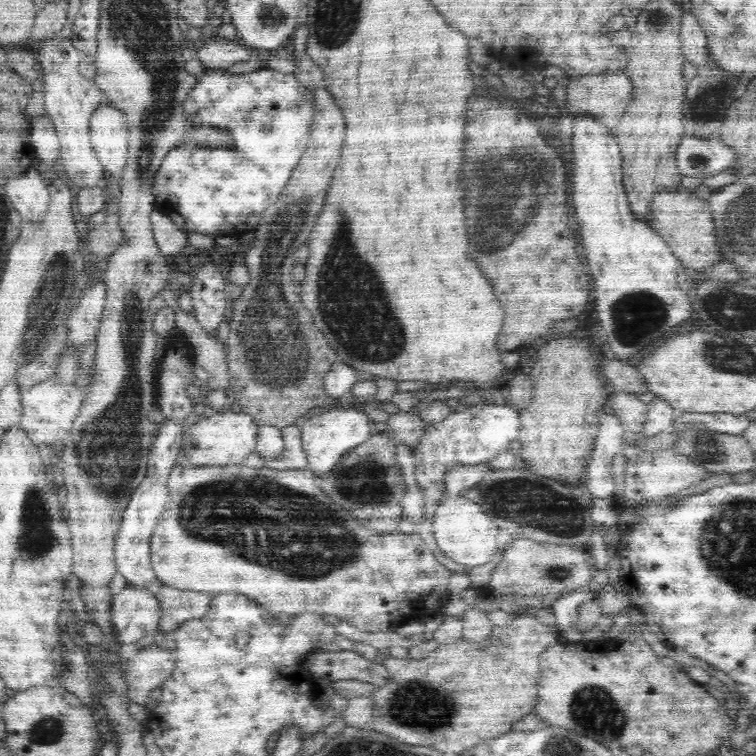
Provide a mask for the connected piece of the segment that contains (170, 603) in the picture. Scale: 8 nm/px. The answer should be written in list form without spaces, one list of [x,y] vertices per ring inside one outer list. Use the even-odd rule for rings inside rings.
[[[163,585],[156,592],[162,609],[159,629],[161,632],[174,631],[186,620],[202,618],[210,610],[212,596],[212,593],[186,591]]]

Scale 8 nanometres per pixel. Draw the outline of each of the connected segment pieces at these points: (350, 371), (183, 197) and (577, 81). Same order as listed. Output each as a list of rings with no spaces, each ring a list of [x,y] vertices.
[[[334,362],[323,380],[328,400],[346,402],[347,398],[353,397],[352,386],[358,382],[355,376],[356,370],[343,362]]]
[[[206,68],[201,74],[198,74],[198,84],[194,86],[194,90],[190,92],[190,95],[183,104],[185,118],[190,123],[190,126],[194,126],[194,128],[198,128],[198,126],[210,126],[210,128],[218,128],[218,130],[230,132],[233,136],[235,147],[233,149],[229,147],[217,147],[214,149],[199,145],[198,143],[183,141],[178,147],[172,148],[166,154],[162,166],[156,172],[156,180],[154,180],[156,202],[154,202],[154,208],[170,217],[174,221],[174,224],[186,234],[204,233],[214,235],[215,237],[231,236],[240,238],[245,233],[253,230],[257,225],[260,214],[268,210],[268,207],[278,200],[278,196],[282,194],[284,187],[290,180],[290,176],[292,176],[293,170],[297,167],[304,152],[306,152],[306,148],[308,148],[308,138],[310,138],[312,122],[314,122],[314,102],[314,94],[310,93],[292,73],[286,74],[270,68],[264,68],[250,73],[229,75],[228,73],[224,73],[224,68]]]
[[[623,71],[604,73],[603,75],[584,75],[569,78],[567,84],[566,104],[572,116],[595,116],[602,118],[601,123],[610,130],[616,128],[631,102],[633,84]]]

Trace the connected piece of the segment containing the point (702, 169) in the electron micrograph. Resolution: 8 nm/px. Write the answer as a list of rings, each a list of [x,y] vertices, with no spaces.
[[[708,135],[706,138],[684,136],[676,158],[677,169],[683,176],[700,178],[729,170],[736,164],[734,148],[728,148],[718,135]]]

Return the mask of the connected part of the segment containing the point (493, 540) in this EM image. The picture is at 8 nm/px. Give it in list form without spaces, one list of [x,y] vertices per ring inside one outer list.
[[[448,498],[440,504],[436,518],[432,521],[433,533],[438,548],[446,554],[446,557],[456,560],[464,566],[480,566],[492,560],[492,556],[498,550],[498,538],[496,538],[496,524],[482,512],[482,508],[470,502],[466,498]]]

